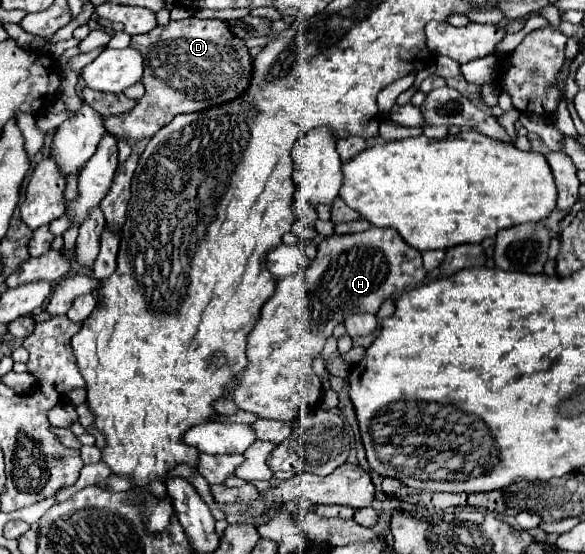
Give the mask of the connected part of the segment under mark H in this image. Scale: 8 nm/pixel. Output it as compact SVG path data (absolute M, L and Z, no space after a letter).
M371 226L361 234L333 234L325 238L317 246L317 256L311 260L311 264L299 274L279 278L273 296L261 306L261 316L247 336L247 366L243 374L237 374L237 384L227 394L229 400L233 400L239 410L251 412L257 418L291 422L301 412L309 412L313 406L317 406L321 398L321 380L313 372L313 358L323 350L323 344L331 336L333 328L337 324L343 324L343 320L351 314L375 314L383 300L405 288L419 286L425 276L427 270L423 268L421 252L411 250L411 246L407 246L403 238L399 238L399 234L391 228Z

